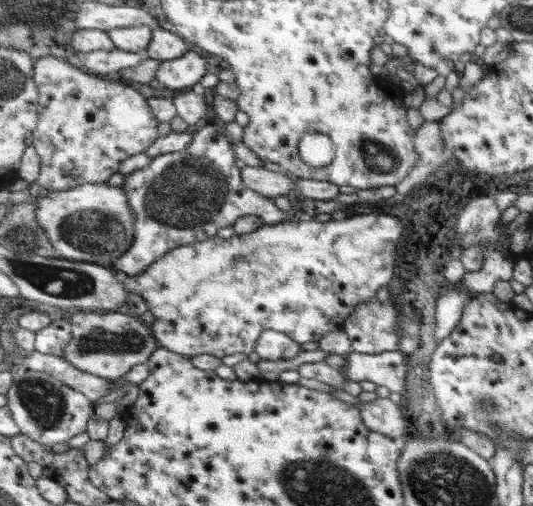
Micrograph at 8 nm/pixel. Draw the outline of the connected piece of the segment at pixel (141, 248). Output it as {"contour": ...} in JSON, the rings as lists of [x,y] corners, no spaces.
{"contour":[[[206,124],[195,135],[194,144],[187,150],[177,153],[160,155],[153,159],[149,167],[140,169],[134,174],[125,176],[124,189],[129,196],[130,204],[138,216],[136,221],[137,241],[129,253],[112,265],[126,276],[138,276],[152,264],[157,264],[162,257],[173,252],[174,249],[186,245],[197,244],[197,241],[206,241],[215,238],[220,229],[233,227],[240,217],[258,215],[266,224],[278,225],[282,221],[290,221],[293,212],[282,209],[274,198],[262,196],[249,189],[242,178],[243,169],[236,165],[238,157],[234,153],[233,145],[228,138],[220,134],[213,124]]]}

